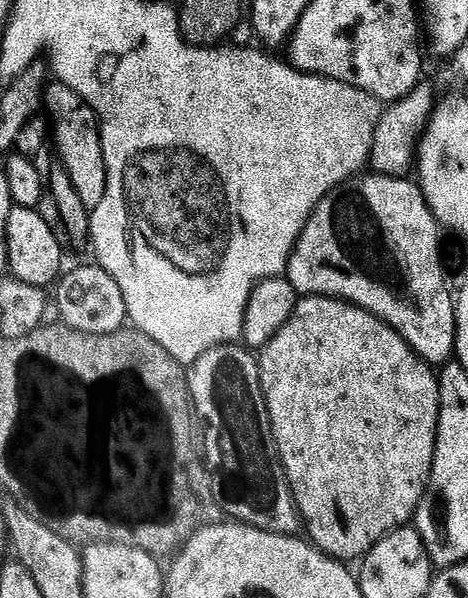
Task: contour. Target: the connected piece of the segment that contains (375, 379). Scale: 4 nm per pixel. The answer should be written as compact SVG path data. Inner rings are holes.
M322 296L300 297L293 316L289 316L285 328L281 328L281 332L277 332L277 336L273 336L273 340L269 340L269 344L262 347L258 361L260 384L263 386L264 400L267 402L268 416L271 418L271 434L278 459L286 470L287 479L294 493L299 496L303 494L301 514L306 525L308 522L309 525L315 526L314 545L336 560L362 559L372 546L377 545L388 533L399 527L406 527L412 521L410 518L414 516L423 493L429 490L439 432L438 373L430 363L420 358L418 352L398 331L389 323L383 322L378 315L371 314L350 301Z

